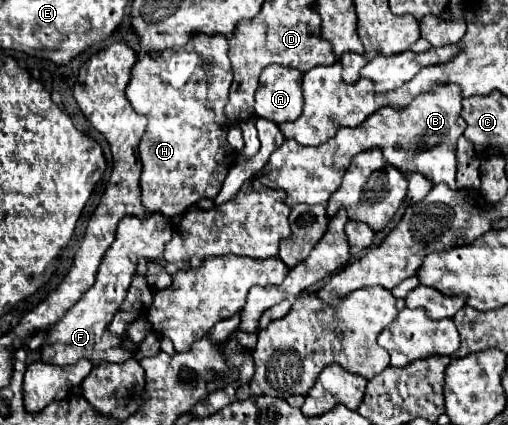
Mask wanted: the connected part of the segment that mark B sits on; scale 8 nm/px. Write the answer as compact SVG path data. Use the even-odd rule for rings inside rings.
M443 85L441 89L433 89L433 93L415 97L401 111L385 107L373 113L355 129L339 129L337 135L331 137L325 145L301 147L295 141L287 139L279 149L271 153L267 165L257 173L257 179L269 189L283 189L287 193L285 203L289 207L297 203L325 205L331 193L337 191L337 185L341 185L341 177L351 159L361 151L381 149L385 163L397 167L403 175L421 173L431 179L433 185L447 183L451 189L457 189L455 147L457 139L465 131L465 121L459 115L461 101L463 97L457 93L457 89L453 89L453 85Z

